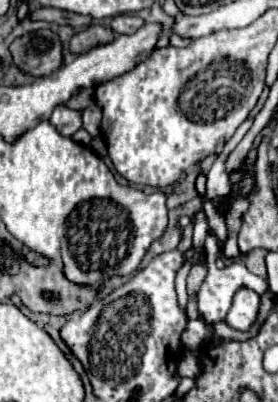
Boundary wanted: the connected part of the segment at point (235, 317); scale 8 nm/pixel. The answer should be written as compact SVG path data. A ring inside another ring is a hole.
M240 288L236 294L234 294L234 300L232 300L232 306L224 318L224 322L230 326L230 328L236 328L236 330L250 330L250 326L254 324L256 316L258 316L258 308L260 308L260 294L256 294L254 290L250 288Z

